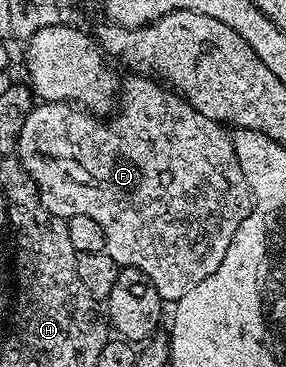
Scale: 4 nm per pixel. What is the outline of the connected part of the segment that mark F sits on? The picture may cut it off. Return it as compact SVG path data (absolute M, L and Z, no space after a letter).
M129 75L121 89L121 102L117 105L117 114L109 122L96 121L92 116L96 117L84 108L74 107L63 101L34 104L25 114L25 122L17 136L18 159L36 183L38 190L49 192L55 204L69 209L68 212L72 215L89 215L91 219L95 219L95 223L99 223L99 227L103 227L105 252L111 255L118 267L143 271L143 275L147 275L147 279L155 283L155 291L159 291L162 302L175 303L193 285L199 284L207 275L214 273L219 263L223 263L223 255L227 255L227 247L231 247L235 231L239 231L243 219L247 219L247 215L255 207L255 195L249 190L247 179L237 162L232 136L228 132L225 134L226 130L218 122L195 111L195 107L191 107L184 97L162 87L156 80L145 75Z

